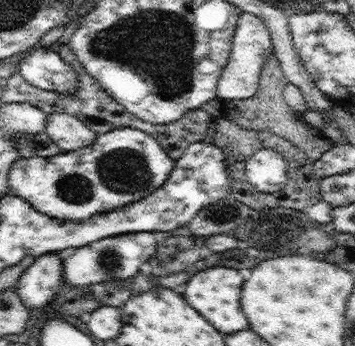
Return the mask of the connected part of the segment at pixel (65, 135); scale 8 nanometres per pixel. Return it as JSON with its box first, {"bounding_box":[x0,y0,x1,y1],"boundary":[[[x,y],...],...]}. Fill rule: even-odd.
{"bounding_box":[45,113,97,151],"boundary":[[[68,113],[47,115],[45,132],[63,151],[75,151],[90,146],[97,138],[94,130]]]}

